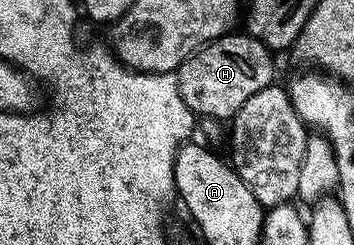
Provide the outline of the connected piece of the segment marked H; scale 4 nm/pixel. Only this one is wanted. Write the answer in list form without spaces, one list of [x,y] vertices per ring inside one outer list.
[[[228,34],[209,41],[201,49],[192,53],[175,72],[181,98],[185,98],[185,106],[189,106],[189,110],[195,113],[196,117],[220,122],[230,121],[253,94],[276,83],[274,60],[276,57],[271,49],[262,44],[257,37],[248,34],[235,35]]]

